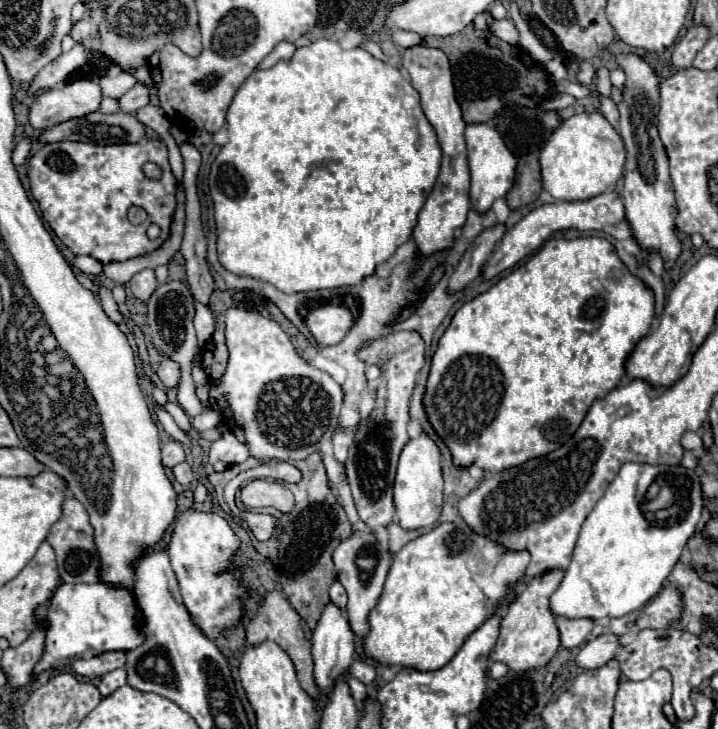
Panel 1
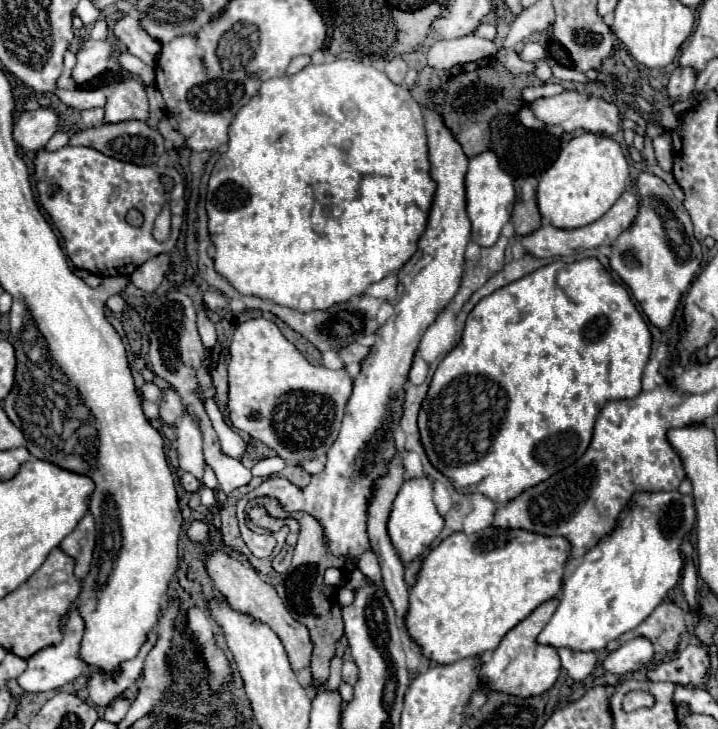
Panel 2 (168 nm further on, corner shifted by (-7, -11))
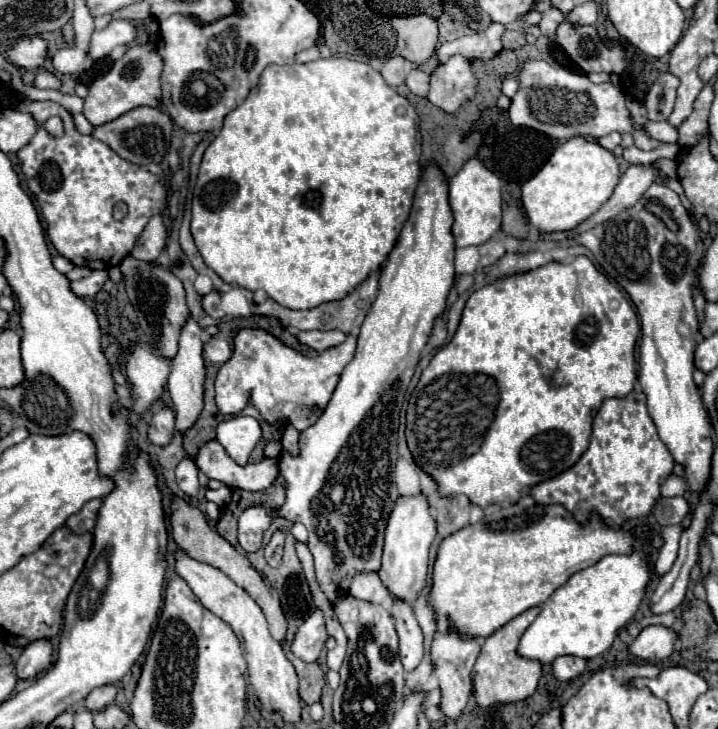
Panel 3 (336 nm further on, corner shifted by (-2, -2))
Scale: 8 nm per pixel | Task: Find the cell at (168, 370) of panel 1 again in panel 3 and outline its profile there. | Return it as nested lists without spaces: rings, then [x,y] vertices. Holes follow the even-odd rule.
[[[162,407],[162,409],[156,409],[152,419],[150,419],[150,425],[148,425],[148,437],[152,443],[156,445],[168,445],[172,435],[174,435],[174,411],[170,407]]]

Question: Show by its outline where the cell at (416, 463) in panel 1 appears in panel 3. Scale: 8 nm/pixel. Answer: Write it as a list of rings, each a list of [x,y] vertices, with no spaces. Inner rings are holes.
[[[416,493],[410,497],[398,497],[394,509],[386,521],[386,537],[384,537],[384,555],[380,567],[380,579],[386,583],[392,595],[400,599],[412,601],[418,591],[424,587],[426,571],[428,571],[428,551],[436,537],[436,521],[430,515],[428,499],[424,493]]]

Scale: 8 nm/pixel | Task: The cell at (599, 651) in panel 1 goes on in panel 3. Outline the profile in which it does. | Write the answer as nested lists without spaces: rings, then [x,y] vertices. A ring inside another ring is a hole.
[[[650,625],[650,627],[644,627],[640,635],[628,645],[628,653],[646,661],[664,659],[672,653],[676,639],[678,635],[668,627]]]

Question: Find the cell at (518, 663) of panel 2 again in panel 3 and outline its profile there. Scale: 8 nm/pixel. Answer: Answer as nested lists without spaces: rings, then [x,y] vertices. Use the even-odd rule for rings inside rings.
[[[532,607],[532,609],[524,611],[522,615],[514,617],[510,623],[506,623],[498,631],[494,631],[488,639],[484,639],[480,655],[472,669],[474,699],[478,705],[488,707],[490,703],[514,703],[514,701],[522,701],[522,699],[530,697],[536,691],[538,681],[542,677],[542,663],[518,655],[516,649],[518,649],[518,641],[520,641],[522,633],[536,619],[538,613],[540,613],[540,607]]]

